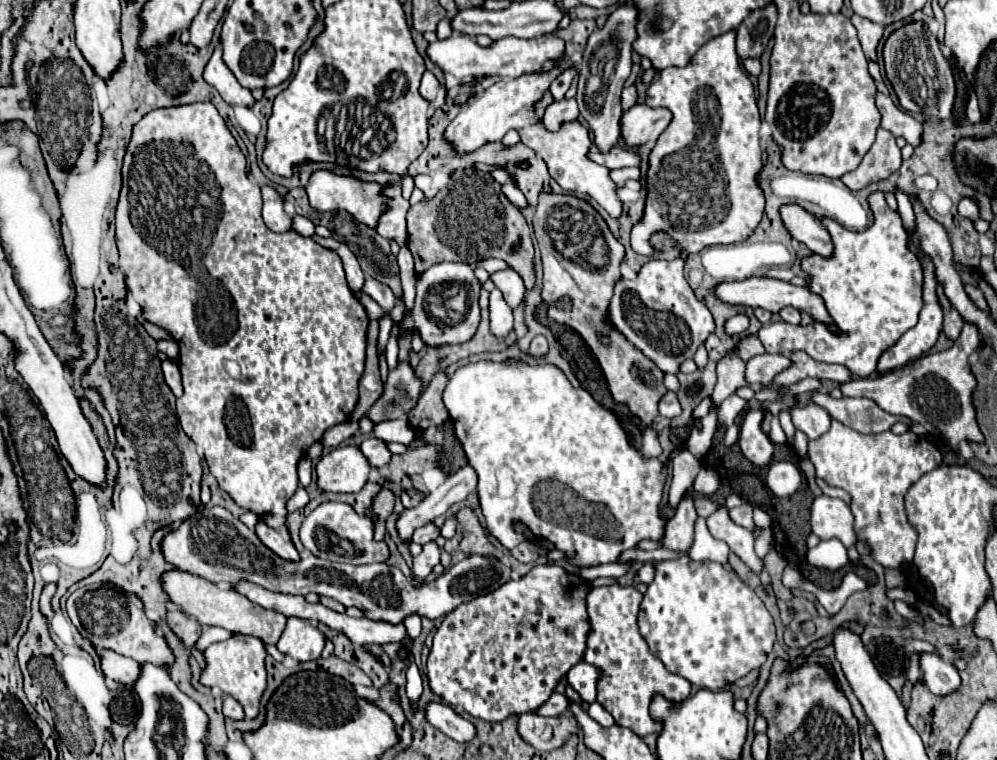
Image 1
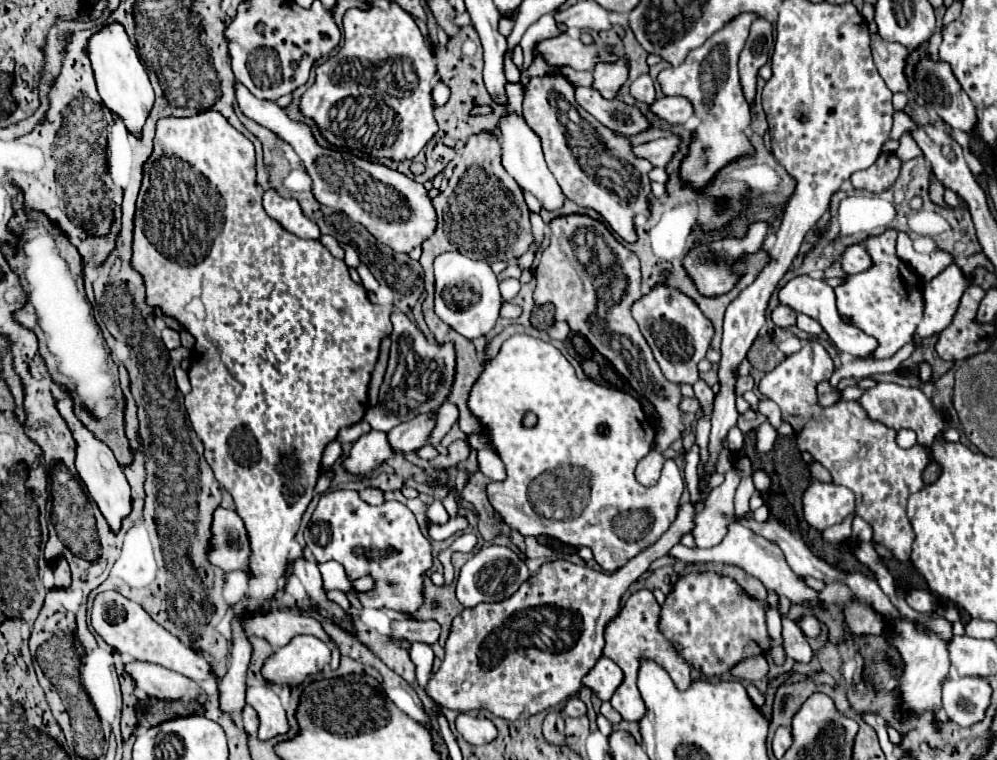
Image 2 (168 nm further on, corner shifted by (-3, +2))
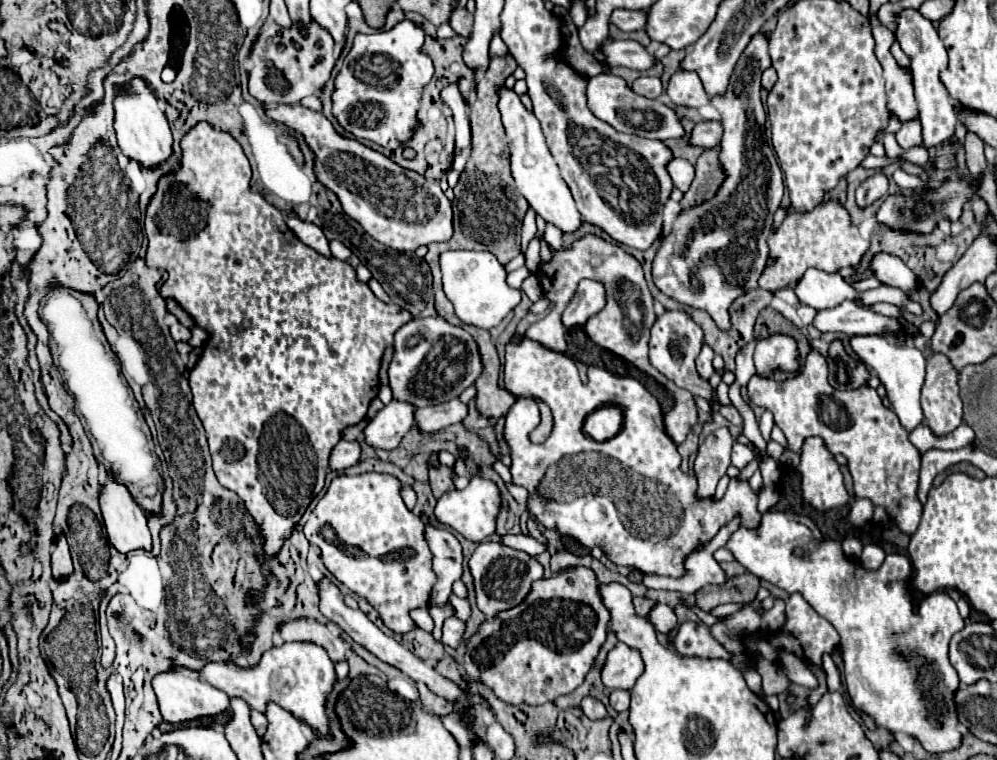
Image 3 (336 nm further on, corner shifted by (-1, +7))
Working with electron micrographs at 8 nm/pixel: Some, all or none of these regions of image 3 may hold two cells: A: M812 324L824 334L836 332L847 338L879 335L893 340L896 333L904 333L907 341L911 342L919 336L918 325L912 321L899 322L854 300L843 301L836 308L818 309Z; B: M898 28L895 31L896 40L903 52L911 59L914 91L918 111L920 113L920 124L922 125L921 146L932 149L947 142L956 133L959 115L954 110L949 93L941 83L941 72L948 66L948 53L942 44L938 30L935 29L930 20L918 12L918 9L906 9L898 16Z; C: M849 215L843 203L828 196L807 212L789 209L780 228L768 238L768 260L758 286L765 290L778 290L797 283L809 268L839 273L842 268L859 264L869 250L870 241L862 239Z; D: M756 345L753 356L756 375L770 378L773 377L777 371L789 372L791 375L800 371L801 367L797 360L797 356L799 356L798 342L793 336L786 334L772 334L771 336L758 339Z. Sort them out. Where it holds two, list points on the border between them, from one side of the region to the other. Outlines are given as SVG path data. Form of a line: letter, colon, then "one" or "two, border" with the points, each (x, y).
A: one
B: one
C: one
D: one

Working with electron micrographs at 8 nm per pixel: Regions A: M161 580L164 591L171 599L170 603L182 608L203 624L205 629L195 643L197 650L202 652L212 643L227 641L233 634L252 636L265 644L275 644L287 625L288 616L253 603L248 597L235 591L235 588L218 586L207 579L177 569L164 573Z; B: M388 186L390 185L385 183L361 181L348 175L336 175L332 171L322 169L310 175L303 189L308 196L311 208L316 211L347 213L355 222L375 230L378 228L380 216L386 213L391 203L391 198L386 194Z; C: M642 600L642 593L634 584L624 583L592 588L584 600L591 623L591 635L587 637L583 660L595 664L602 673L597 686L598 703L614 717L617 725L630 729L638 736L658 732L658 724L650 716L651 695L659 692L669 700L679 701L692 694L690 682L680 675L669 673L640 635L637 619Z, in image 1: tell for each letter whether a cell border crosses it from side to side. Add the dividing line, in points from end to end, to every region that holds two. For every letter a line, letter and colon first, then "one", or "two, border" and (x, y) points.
A: two, border (205, 628), (209, 625), (222, 626), (233, 633)
B: one
C: one

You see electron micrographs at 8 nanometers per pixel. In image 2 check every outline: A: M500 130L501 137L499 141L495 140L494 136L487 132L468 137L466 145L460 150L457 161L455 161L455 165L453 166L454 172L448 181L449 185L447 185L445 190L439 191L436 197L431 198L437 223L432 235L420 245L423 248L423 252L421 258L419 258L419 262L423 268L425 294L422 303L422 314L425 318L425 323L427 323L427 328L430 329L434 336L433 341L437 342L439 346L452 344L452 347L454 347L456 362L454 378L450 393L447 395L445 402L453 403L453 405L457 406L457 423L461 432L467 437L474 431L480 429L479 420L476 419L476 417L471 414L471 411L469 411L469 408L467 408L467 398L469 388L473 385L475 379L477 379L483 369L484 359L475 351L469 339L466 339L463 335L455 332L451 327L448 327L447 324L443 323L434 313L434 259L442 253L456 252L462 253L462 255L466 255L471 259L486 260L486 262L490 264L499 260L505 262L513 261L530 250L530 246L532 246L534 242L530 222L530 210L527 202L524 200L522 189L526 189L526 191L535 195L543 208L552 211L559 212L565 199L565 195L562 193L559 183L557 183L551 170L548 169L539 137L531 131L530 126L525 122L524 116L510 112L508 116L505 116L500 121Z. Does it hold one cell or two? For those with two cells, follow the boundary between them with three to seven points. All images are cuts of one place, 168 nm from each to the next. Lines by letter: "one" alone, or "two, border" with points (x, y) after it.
A: two, border (499, 141), (502, 167), (522, 188)

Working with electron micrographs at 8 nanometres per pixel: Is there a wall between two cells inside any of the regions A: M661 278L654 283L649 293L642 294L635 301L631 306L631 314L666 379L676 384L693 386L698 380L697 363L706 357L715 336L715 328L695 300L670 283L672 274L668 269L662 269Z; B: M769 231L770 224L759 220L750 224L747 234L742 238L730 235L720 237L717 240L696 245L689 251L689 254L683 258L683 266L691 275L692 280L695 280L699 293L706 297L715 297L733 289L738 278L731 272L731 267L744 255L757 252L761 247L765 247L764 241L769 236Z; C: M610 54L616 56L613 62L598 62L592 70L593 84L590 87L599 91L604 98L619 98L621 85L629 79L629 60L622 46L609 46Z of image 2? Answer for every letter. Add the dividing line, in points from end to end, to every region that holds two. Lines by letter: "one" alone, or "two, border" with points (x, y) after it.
A: one
B: one
C: one

